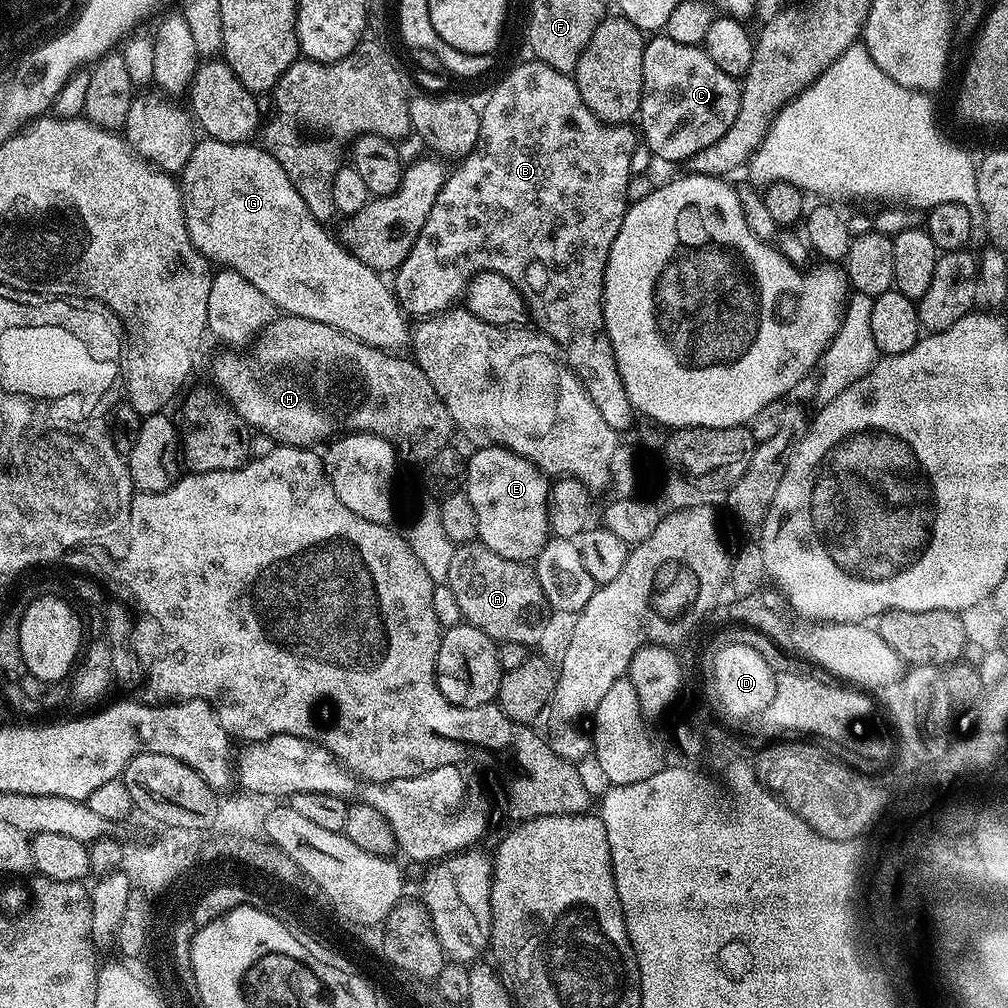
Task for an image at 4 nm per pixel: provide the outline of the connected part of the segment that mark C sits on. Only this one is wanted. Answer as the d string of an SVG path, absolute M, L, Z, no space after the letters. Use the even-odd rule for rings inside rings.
M656 34L645 43L642 54L642 98L638 113L639 135L647 144L653 157L660 160L691 161L698 150L714 146L730 130L740 109L740 85L737 77L726 74L710 62L703 47L694 44L679 44L666 34Z

